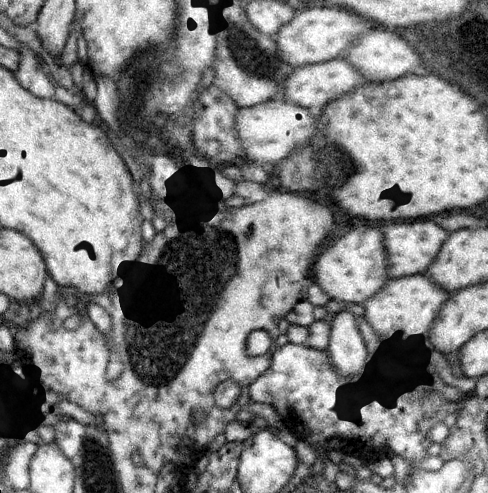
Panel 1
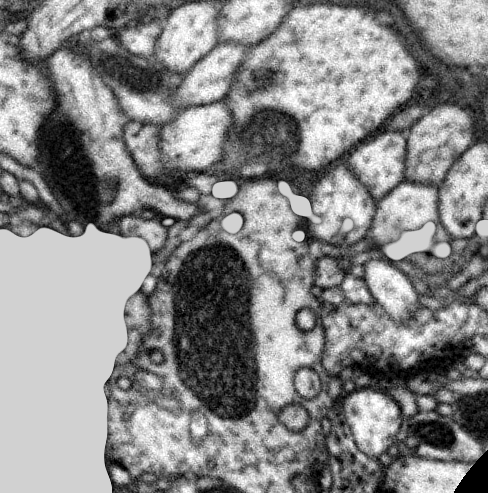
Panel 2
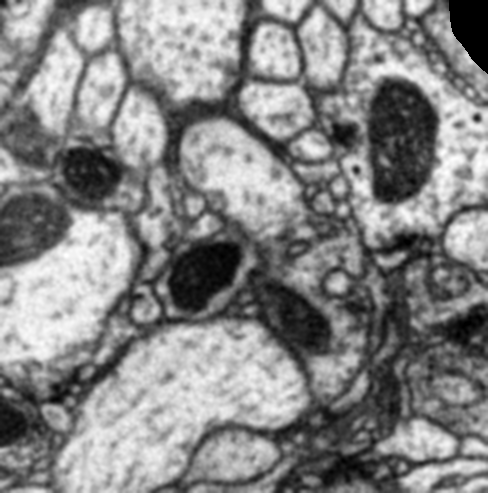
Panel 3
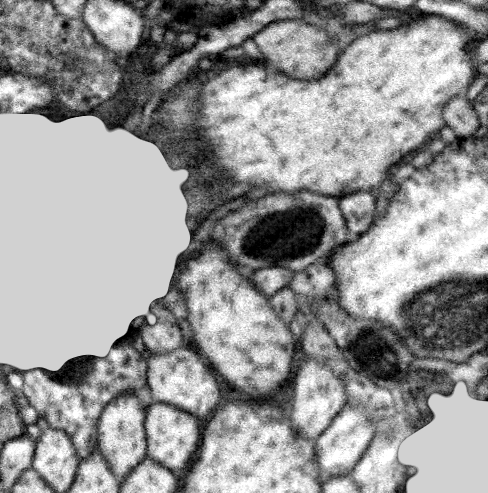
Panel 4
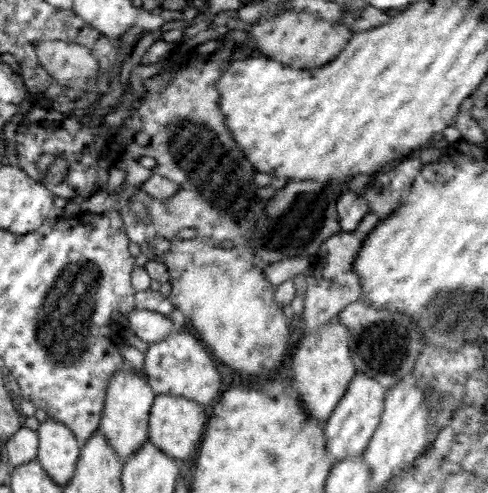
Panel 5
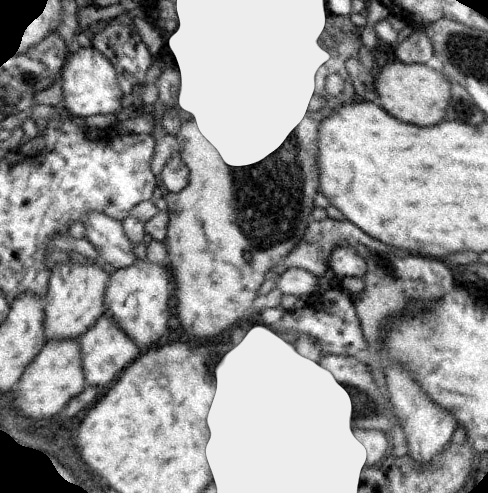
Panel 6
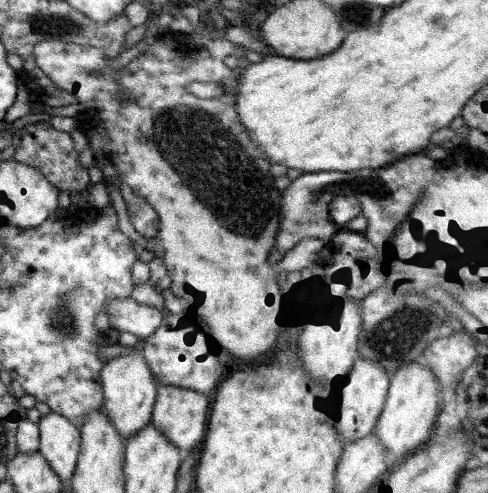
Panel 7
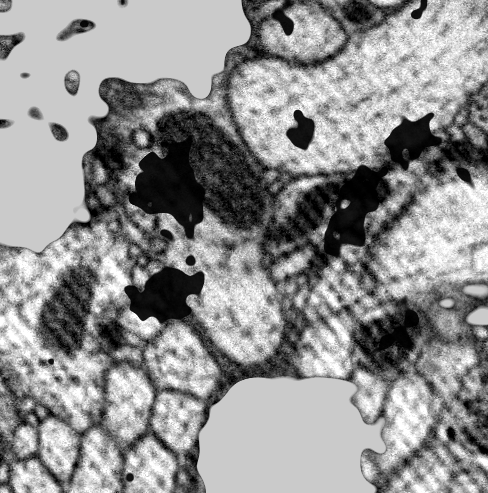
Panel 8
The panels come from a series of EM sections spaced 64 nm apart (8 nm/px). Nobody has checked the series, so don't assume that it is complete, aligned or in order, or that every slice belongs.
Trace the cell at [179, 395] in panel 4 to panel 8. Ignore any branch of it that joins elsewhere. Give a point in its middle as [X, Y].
[179, 360]

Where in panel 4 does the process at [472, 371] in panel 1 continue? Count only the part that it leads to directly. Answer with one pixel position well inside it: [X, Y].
[56, 459]

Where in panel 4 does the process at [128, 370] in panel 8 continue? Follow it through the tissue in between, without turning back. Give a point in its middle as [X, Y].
[122, 439]

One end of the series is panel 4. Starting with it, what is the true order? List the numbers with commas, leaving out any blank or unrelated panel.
4, 3, 5, 8, 7, 6, 1, 2

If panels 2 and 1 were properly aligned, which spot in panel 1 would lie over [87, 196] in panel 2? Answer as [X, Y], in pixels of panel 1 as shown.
[137, 121]

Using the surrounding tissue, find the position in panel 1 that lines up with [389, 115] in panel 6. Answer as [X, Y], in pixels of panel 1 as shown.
[49, 264]

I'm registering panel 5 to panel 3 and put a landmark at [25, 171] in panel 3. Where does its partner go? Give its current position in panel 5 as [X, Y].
[441, 368]

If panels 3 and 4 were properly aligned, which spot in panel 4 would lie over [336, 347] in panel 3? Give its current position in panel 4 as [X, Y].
[176, 128]

